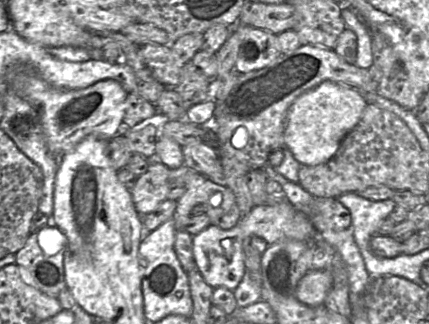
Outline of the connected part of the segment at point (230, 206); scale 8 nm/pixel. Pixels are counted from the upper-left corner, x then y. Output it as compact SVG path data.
M187 166L169 169L168 173L170 180L179 177L186 183L186 192L178 199L172 217L176 231L185 230L193 206L200 202L205 204L211 224L221 229L231 229L241 219L235 195L227 186L212 182Z

